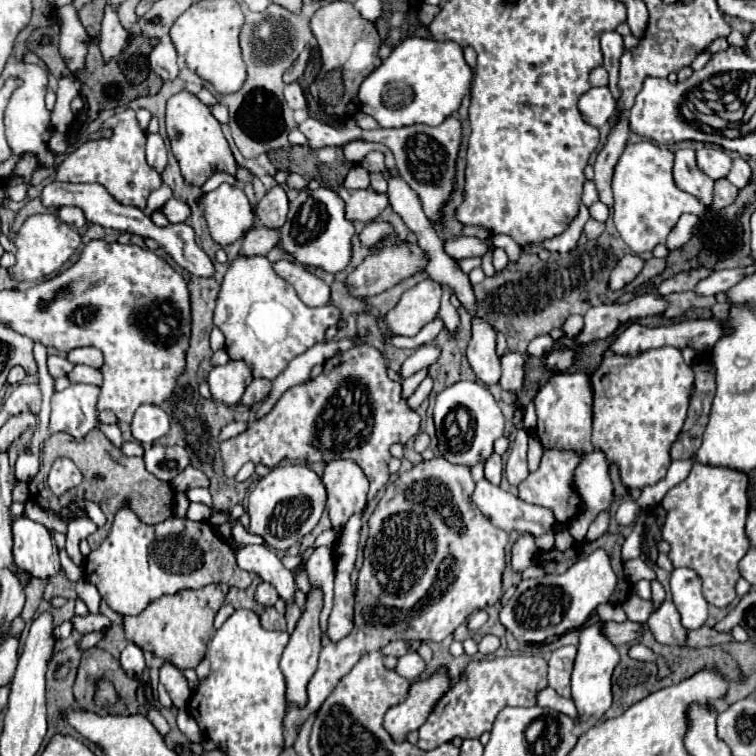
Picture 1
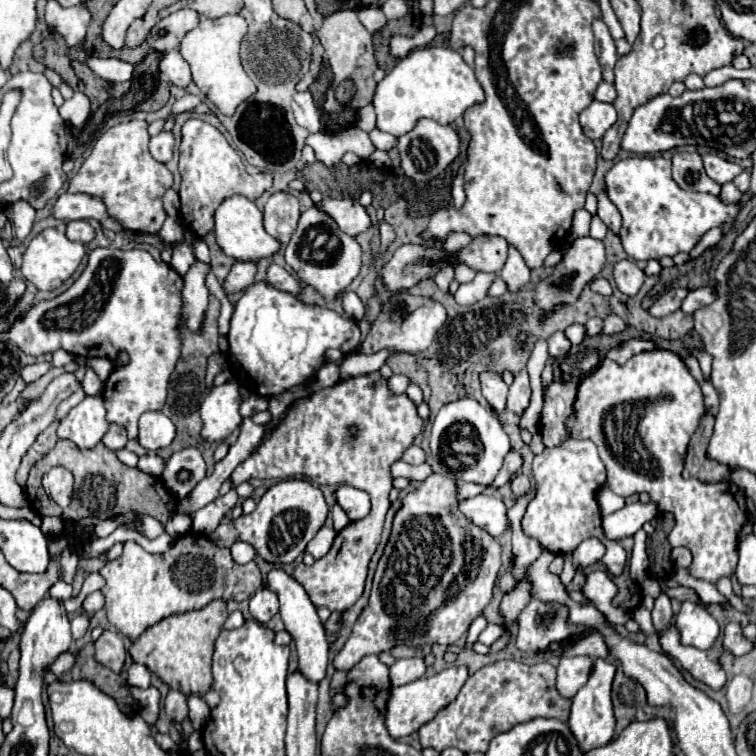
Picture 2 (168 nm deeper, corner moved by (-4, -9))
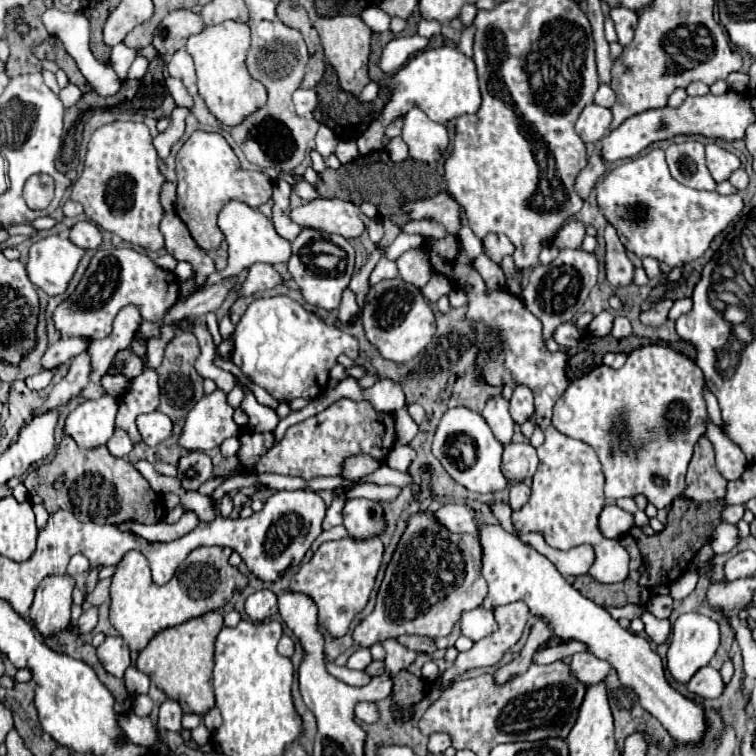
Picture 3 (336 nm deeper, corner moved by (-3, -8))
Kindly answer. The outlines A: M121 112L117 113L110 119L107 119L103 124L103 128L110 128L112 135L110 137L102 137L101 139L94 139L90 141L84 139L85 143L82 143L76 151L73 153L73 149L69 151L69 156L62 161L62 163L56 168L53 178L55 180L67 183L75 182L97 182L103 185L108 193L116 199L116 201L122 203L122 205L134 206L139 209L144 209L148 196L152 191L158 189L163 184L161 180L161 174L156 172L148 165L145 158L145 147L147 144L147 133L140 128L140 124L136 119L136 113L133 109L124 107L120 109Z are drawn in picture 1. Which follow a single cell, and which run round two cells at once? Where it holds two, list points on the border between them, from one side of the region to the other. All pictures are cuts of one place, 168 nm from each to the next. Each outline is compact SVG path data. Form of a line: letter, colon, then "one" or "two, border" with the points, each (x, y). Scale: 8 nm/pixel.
A: one

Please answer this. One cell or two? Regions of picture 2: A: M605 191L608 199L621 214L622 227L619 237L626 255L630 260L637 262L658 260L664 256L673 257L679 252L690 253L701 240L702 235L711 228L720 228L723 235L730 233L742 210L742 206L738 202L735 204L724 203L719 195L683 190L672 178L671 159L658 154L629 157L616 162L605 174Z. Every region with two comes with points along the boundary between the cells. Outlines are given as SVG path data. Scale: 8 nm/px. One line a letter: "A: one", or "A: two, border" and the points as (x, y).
A: one

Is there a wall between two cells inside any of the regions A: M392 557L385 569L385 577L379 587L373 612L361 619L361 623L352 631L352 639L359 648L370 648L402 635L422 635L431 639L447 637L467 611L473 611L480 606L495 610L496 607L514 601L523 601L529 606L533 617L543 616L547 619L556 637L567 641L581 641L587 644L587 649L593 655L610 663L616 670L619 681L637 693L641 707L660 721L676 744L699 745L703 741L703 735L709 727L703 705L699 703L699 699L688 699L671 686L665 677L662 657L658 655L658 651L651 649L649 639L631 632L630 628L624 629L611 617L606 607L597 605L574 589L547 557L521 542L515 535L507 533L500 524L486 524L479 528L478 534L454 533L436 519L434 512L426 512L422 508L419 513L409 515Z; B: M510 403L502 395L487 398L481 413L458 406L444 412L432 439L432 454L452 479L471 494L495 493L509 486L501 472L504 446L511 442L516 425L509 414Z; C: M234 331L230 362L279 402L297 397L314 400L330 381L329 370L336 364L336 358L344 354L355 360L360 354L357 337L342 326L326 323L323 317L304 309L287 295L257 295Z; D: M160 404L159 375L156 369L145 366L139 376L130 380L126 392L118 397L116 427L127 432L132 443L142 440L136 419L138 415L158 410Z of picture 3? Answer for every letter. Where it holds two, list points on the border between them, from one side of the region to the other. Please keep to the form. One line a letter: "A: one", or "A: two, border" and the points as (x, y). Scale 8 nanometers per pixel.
A: two, border (478, 534), (482, 549), (481, 574), (487, 584), (487, 594), (482, 605)
B: two, border (480, 413), (494, 437), (503, 446)
C: one
D: one

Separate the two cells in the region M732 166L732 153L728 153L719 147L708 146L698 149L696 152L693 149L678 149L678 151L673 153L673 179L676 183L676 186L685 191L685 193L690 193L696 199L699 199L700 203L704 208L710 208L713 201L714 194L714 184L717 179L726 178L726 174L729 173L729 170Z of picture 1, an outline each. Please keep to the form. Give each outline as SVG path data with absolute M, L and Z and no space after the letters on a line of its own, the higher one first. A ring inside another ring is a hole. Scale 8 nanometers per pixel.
M708 146L702 147L695 152L696 164L702 173L705 173L710 179L726 178L726 174L732 166L732 153L728 153L719 147Z
M678 149L673 153L673 179L680 190L699 199L704 208L711 207L715 182L700 171L693 149Z

